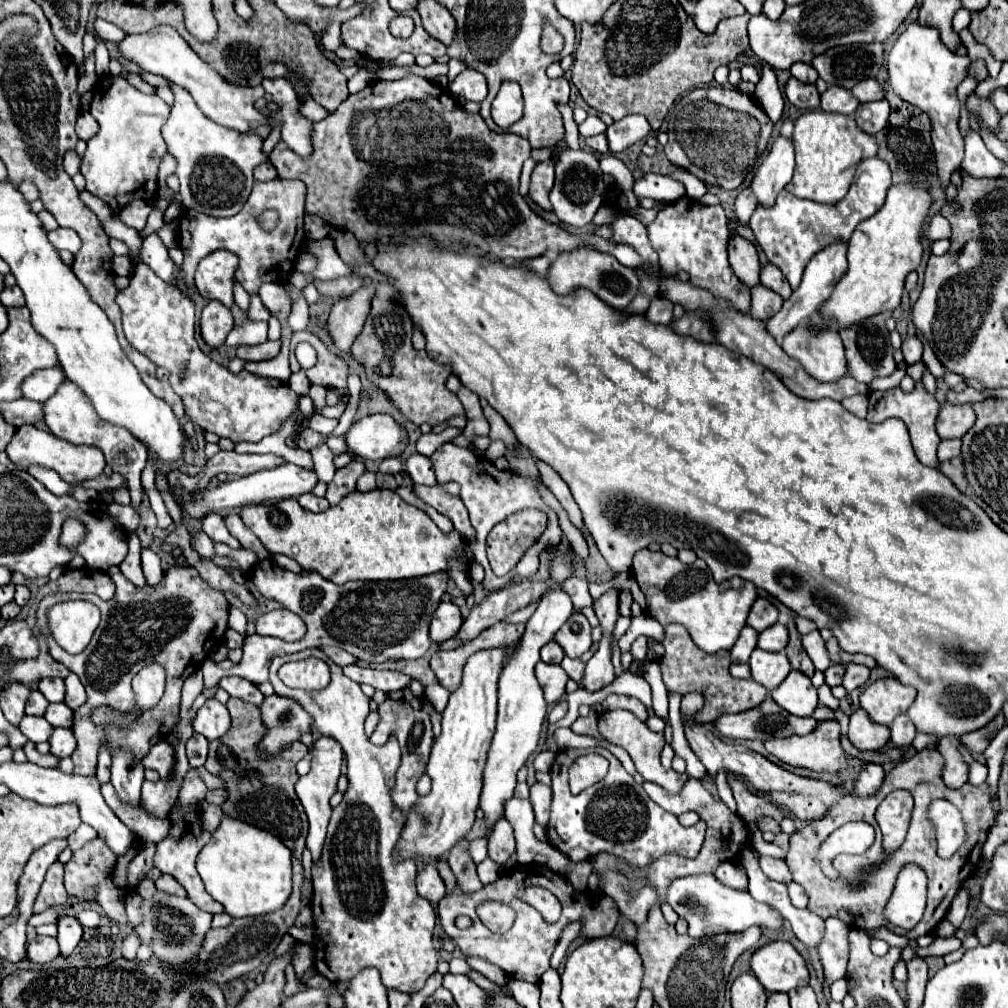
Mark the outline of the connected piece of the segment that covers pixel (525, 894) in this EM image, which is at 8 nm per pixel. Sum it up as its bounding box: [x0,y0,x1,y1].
[519,887,562,923]

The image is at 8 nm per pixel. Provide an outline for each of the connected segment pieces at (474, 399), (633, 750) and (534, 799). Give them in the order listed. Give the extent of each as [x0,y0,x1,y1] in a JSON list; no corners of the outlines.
[[453,387,489,447],[597,711,689,793],[531,783,551,825]]

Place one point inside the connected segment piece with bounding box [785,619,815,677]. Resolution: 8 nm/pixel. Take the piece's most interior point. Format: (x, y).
(798, 658)

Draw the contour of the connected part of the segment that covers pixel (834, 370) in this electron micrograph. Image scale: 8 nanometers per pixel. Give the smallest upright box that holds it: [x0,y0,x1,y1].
[781,319,847,381]

